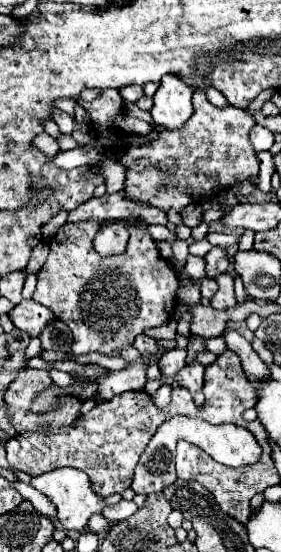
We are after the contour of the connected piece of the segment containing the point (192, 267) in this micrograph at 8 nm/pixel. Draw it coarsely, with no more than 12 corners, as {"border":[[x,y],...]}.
{"border":[[188,256],[184,272],[190,278],[204,278],[204,260]]}

